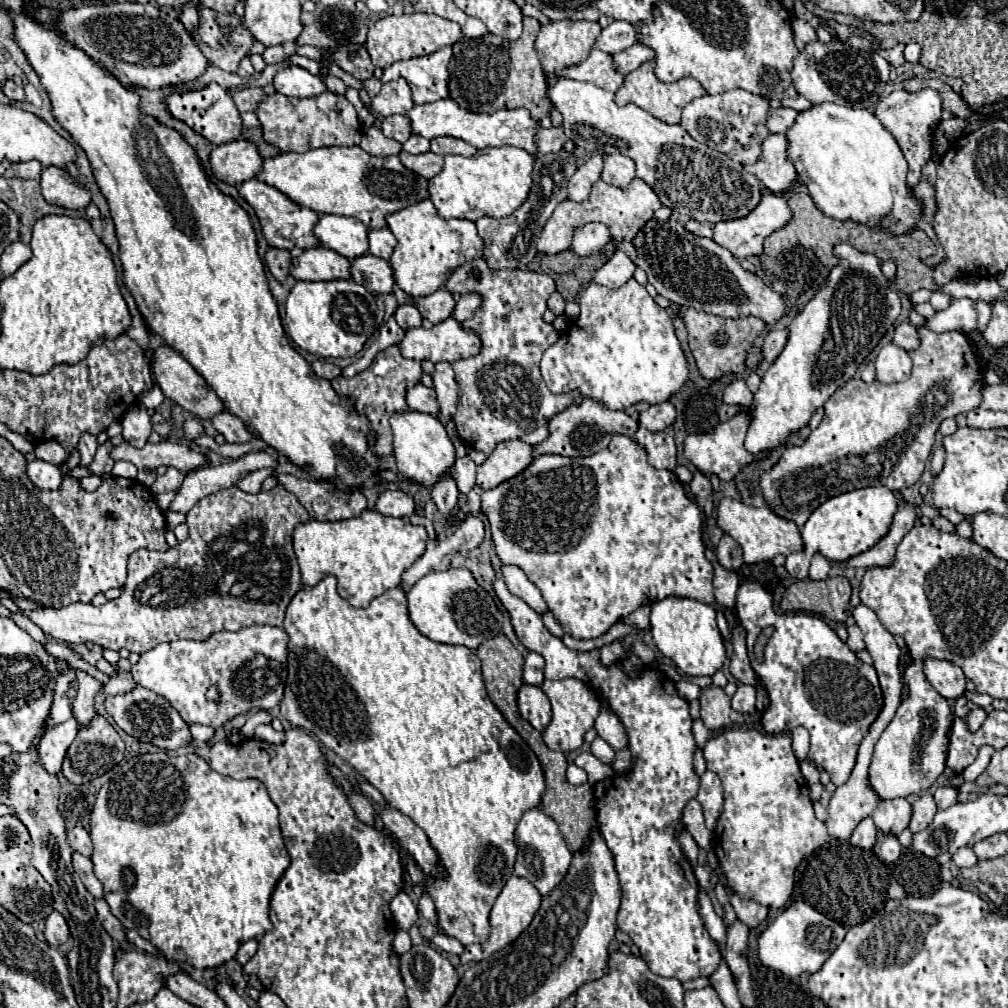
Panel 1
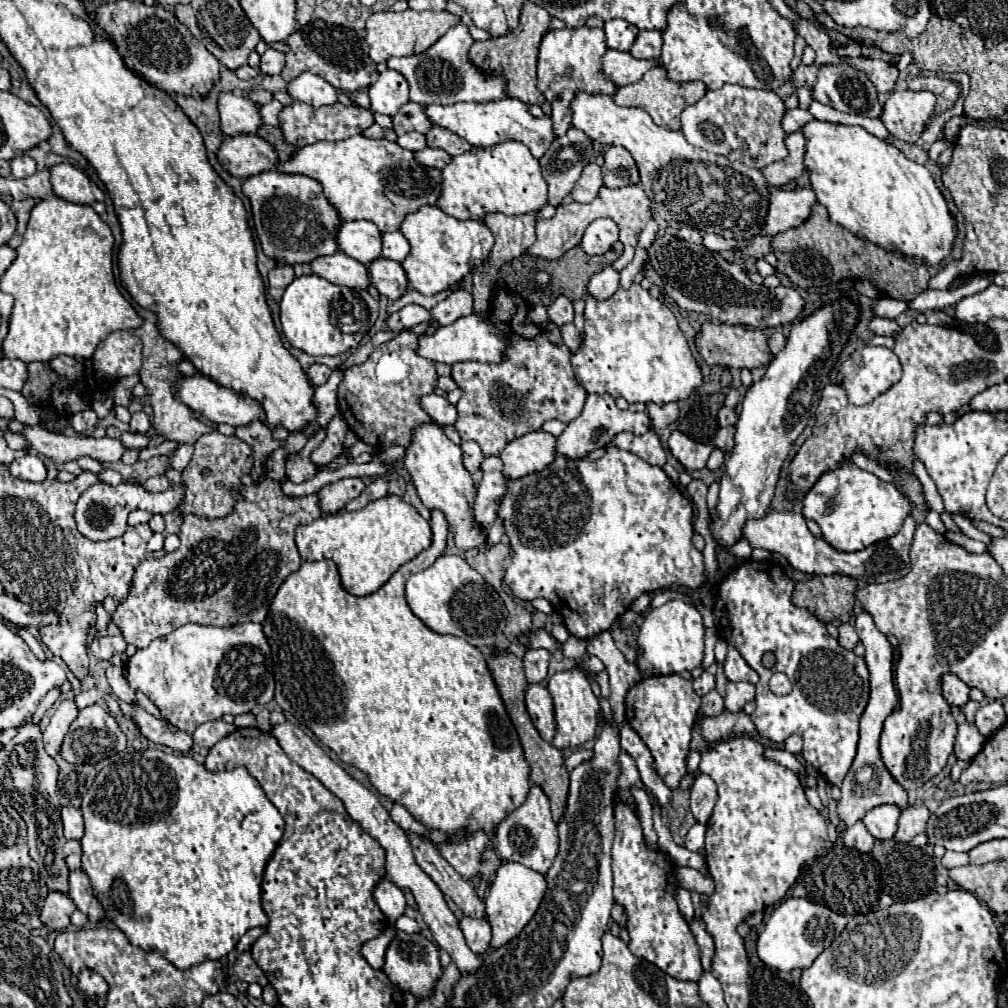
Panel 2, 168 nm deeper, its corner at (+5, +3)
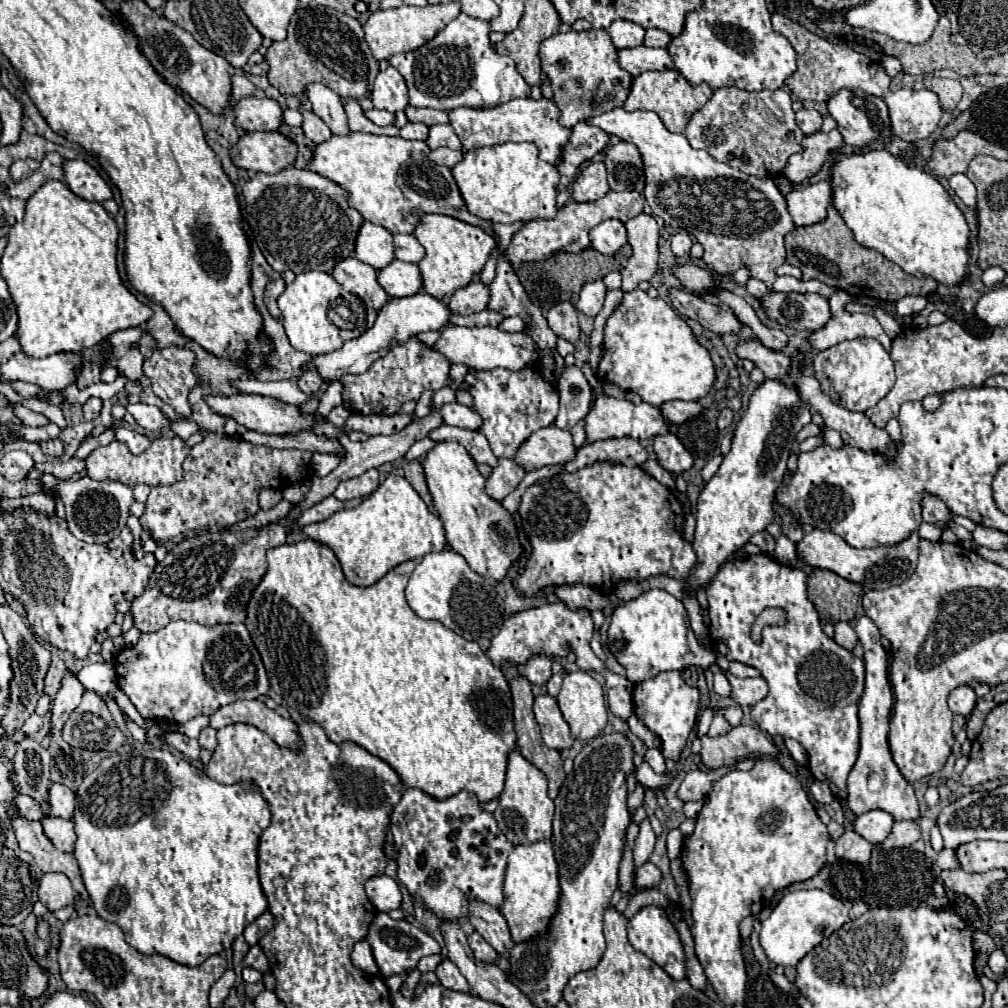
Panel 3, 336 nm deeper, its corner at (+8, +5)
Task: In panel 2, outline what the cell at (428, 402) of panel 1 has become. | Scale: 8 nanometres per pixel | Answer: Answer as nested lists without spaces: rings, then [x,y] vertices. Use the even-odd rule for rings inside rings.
[[[429,393],[419,397],[421,409],[439,425],[453,425],[457,419],[457,409],[455,405],[451,405],[443,395],[437,393]]]

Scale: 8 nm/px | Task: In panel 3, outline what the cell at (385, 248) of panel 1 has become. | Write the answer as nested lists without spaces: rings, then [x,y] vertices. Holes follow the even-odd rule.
[[[396,233],[394,235],[394,247],[396,247],[396,259],[400,259],[400,261],[418,263],[426,255],[424,247],[418,243],[418,239],[414,235]]]

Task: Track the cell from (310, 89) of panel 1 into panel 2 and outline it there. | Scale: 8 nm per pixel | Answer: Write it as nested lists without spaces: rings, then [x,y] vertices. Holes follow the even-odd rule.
[[[301,73],[299,77],[291,79],[287,83],[287,93],[291,95],[291,99],[309,103],[313,107],[331,105],[337,101],[337,89],[315,73]]]

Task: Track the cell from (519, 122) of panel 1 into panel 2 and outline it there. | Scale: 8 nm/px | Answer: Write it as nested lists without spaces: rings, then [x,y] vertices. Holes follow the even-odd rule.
[[[503,97],[499,101],[487,103],[453,103],[453,105],[427,105],[423,107],[425,115],[435,127],[449,129],[469,141],[475,147],[493,147],[503,141],[521,141],[529,147],[533,157],[541,159],[543,153],[553,143],[553,125],[549,117],[537,119],[529,113],[527,103],[511,97]]]

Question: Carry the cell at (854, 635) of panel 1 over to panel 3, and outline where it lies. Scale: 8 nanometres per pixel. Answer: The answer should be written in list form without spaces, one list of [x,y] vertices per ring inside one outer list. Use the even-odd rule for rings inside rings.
[[[838,623],[836,625],[836,633],[834,633],[834,641],[838,645],[842,645],[844,649],[852,651],[854,645],[858,643],[858,635],[854,633],[854,629],[850,627],[850,623]]]

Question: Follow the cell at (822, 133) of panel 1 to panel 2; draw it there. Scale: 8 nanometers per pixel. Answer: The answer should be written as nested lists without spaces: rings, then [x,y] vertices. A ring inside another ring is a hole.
[[[813,119],[801,127],[805,135],[805,169],[817,201],[827,207],[829,219],[849,229],[853,235],[869,239],[887,251],[897,251],[919,263],[937,265],[945,259],[955,239],[955,221],[949,215],[941,191],[935,187],[931,173],[907,159],[895,145],[871,135],[859,125],[843,125]]]

